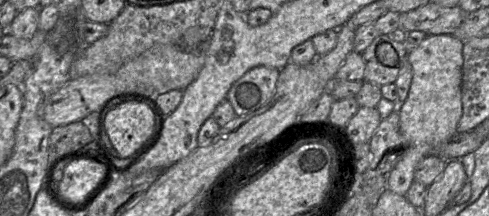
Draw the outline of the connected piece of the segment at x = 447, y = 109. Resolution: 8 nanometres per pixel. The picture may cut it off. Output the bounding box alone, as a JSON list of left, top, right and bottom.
[387,34,464,196]

